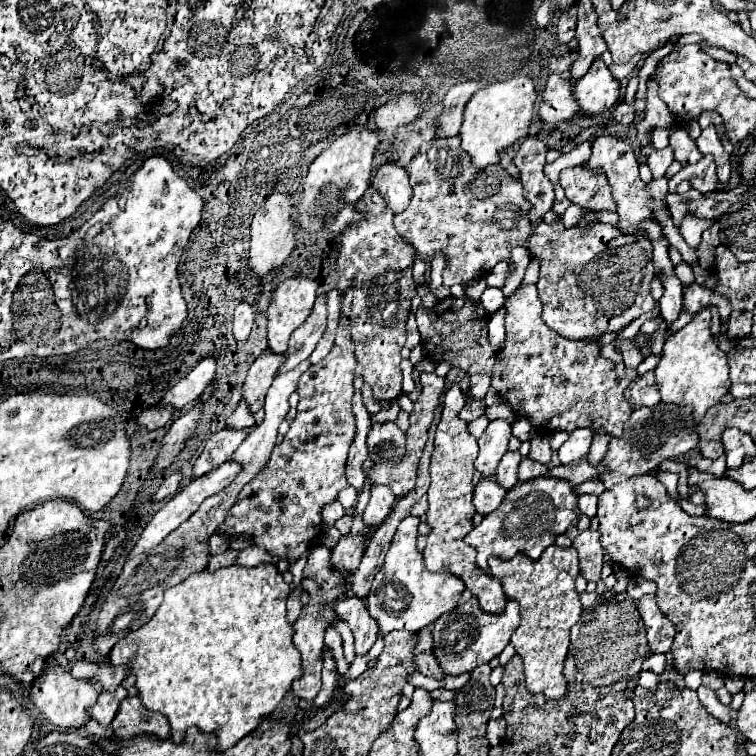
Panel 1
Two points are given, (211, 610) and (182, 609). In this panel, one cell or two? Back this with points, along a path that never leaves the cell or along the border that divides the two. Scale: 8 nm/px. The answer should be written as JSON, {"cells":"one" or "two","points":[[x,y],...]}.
{"cells":"one","points":[[195,606]]}

